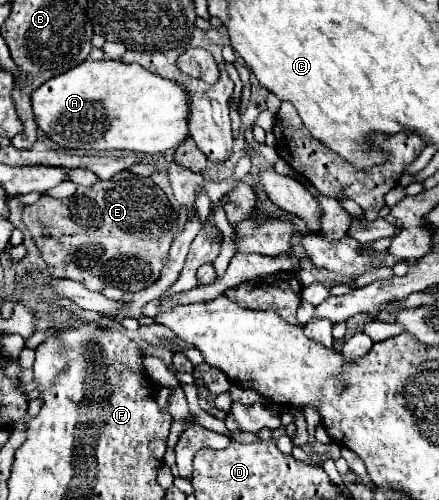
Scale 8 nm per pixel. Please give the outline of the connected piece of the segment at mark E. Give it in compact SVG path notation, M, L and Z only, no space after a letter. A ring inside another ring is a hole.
M123 173L109 181L97 181L93 187L79 185L77 193L67 199L43 195L37 203L23 207L21 219L41 251L49 275L79 281L89 291L101 293L105 287L117 287L135 293L149 287L161 273L179 215L151 177ZM39 221L49 223L51 235L41 235Z

